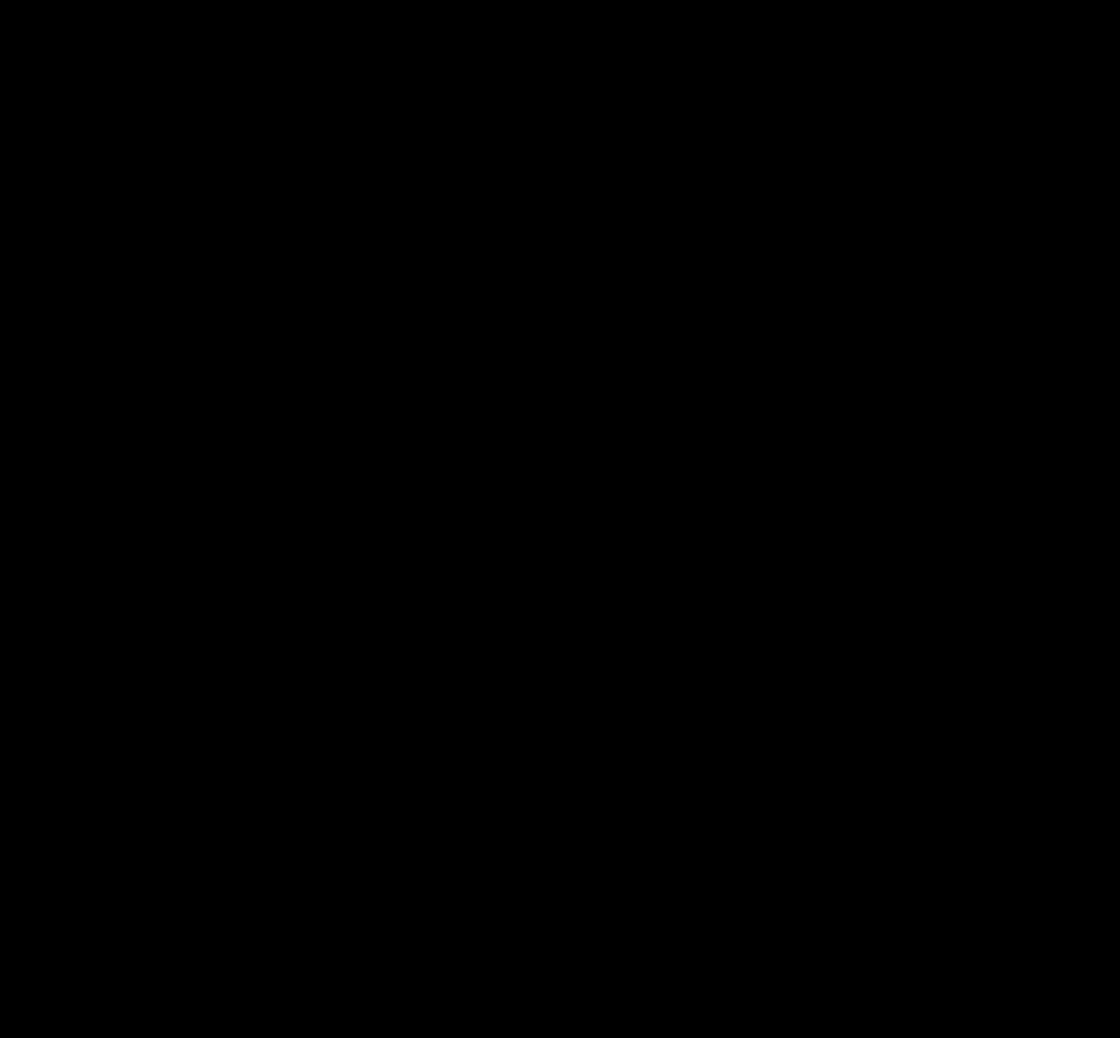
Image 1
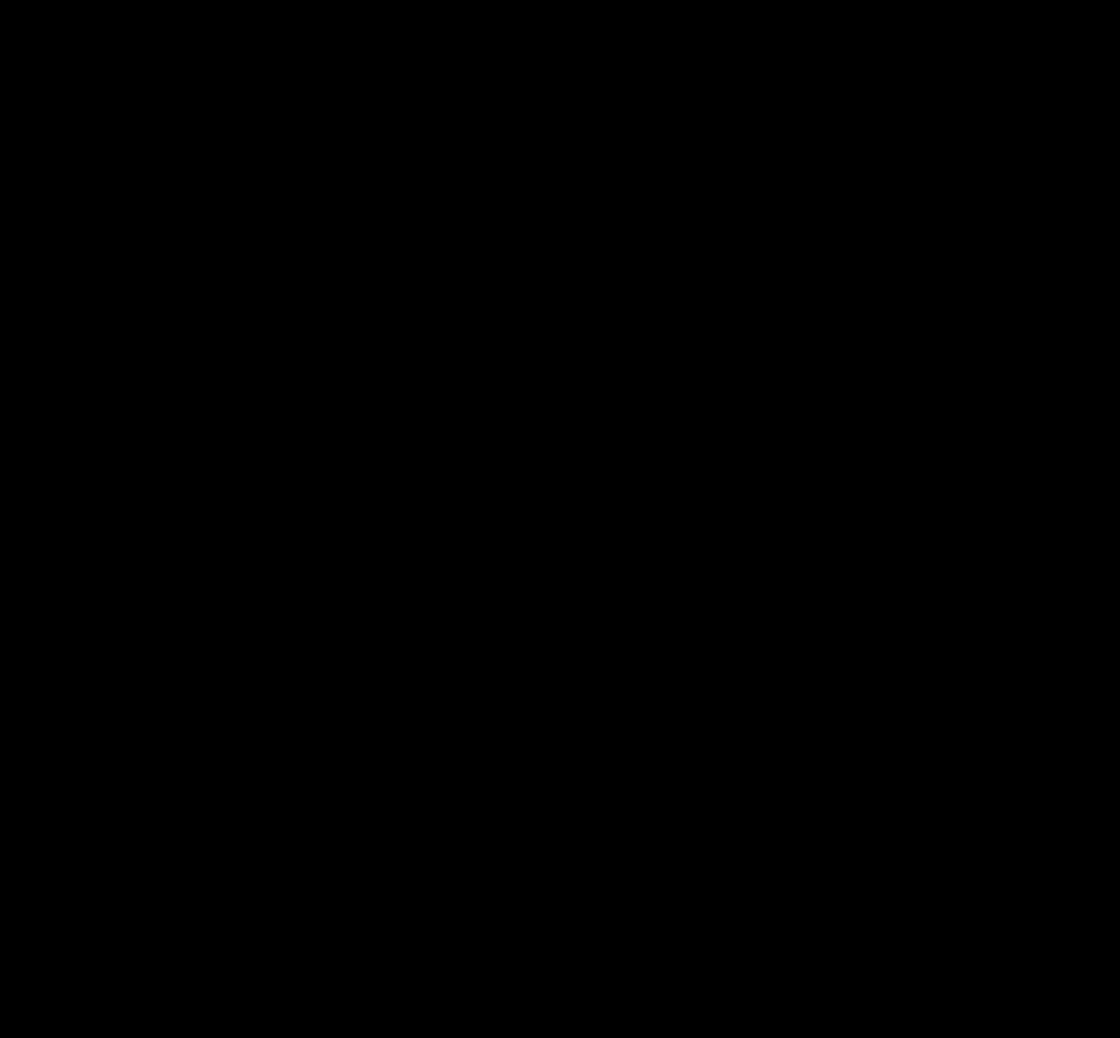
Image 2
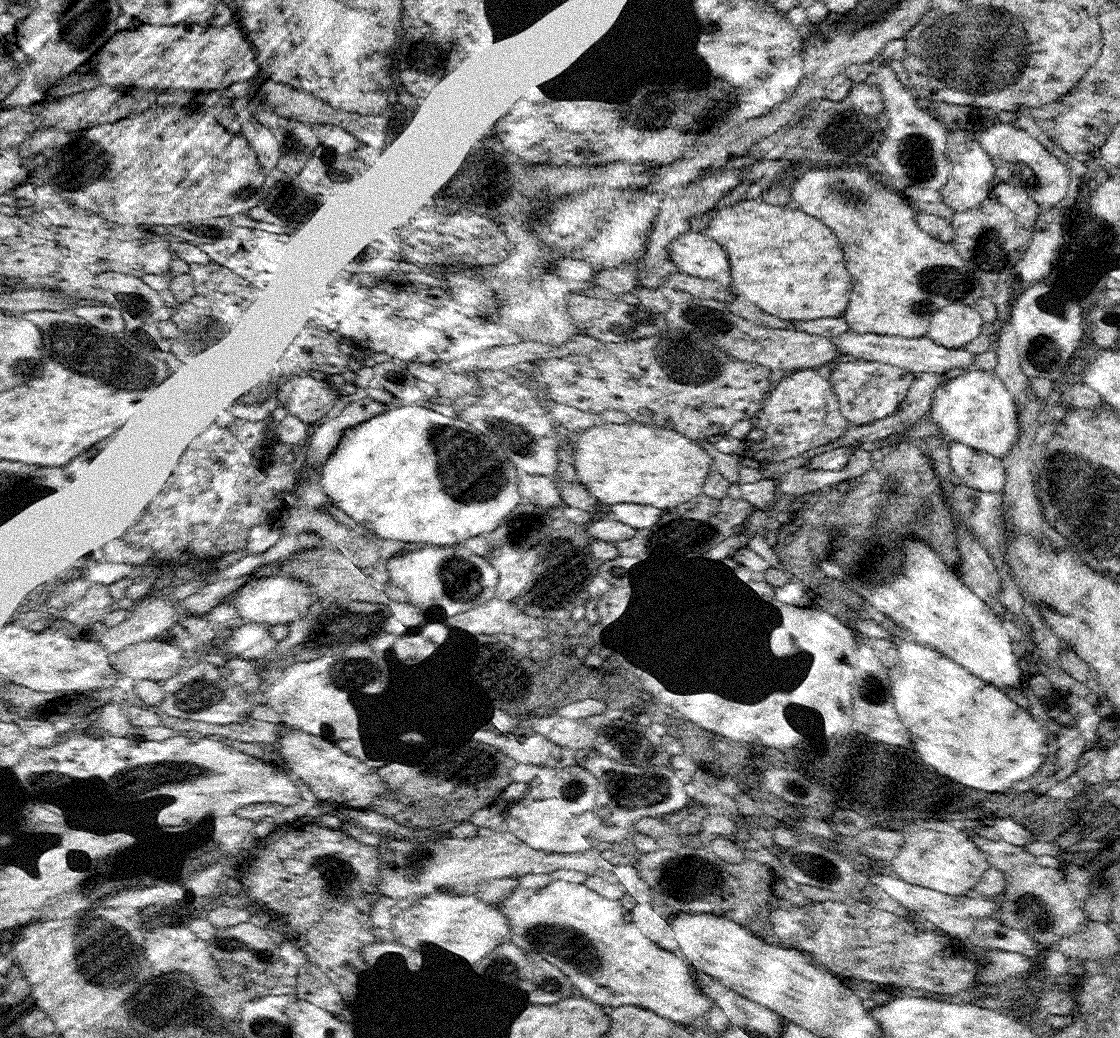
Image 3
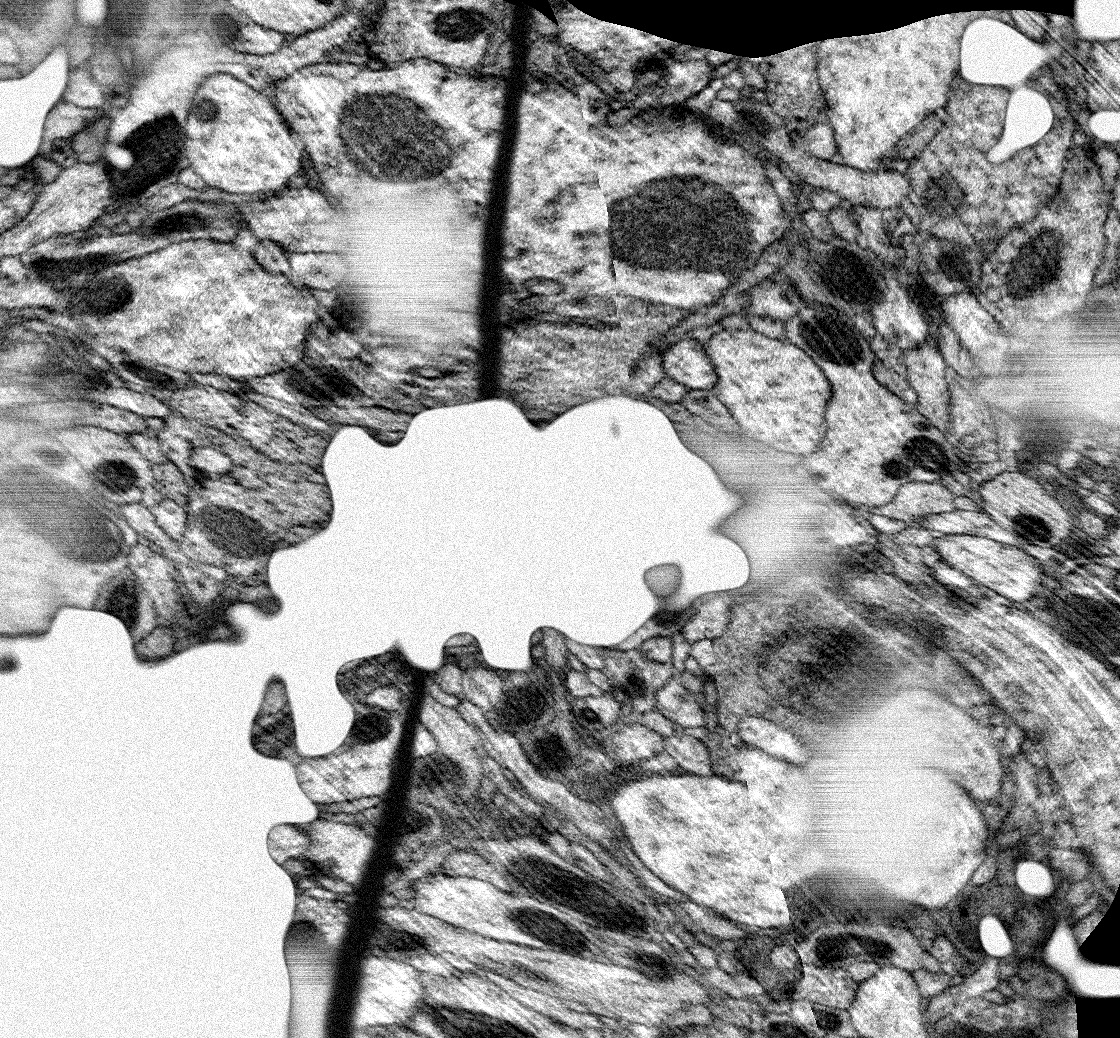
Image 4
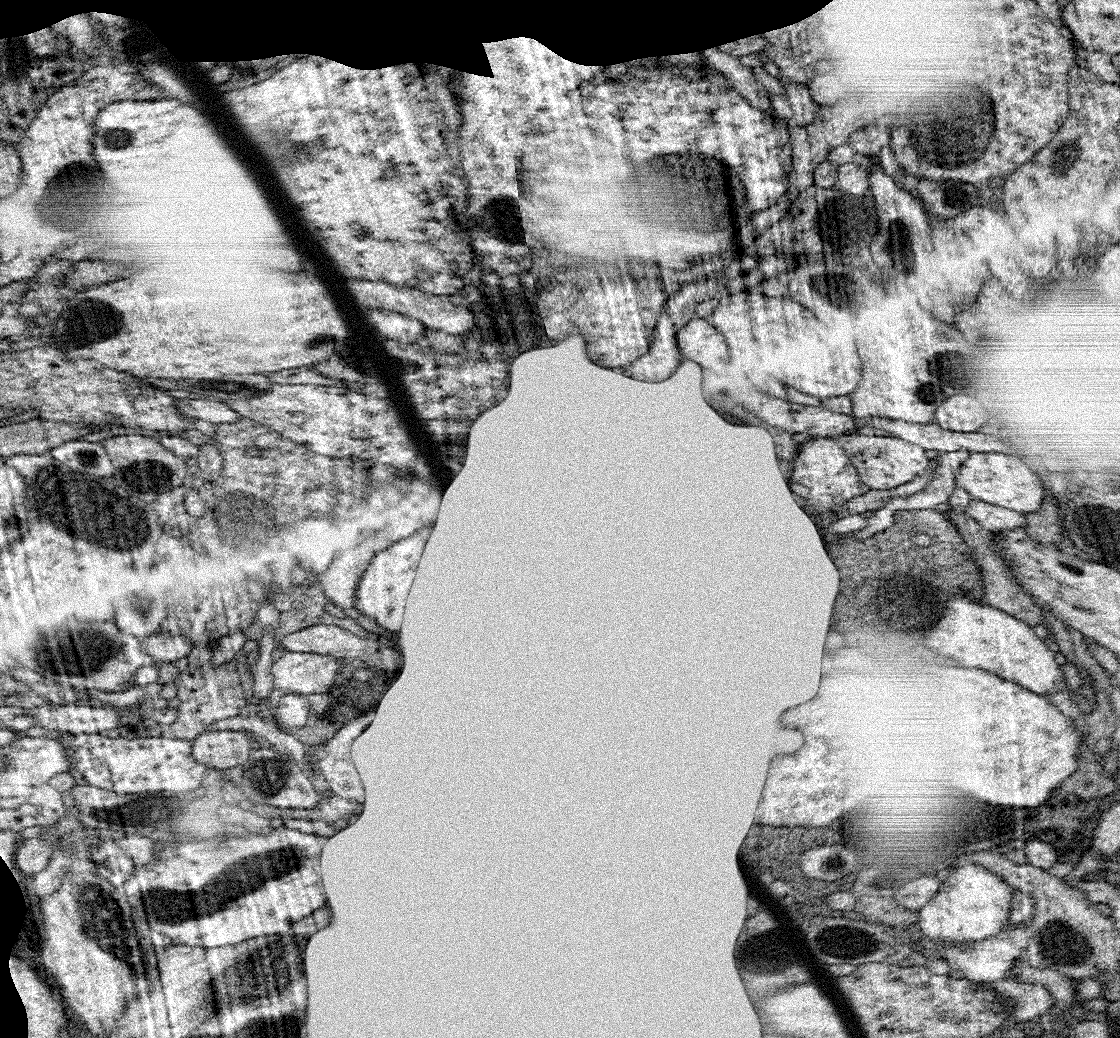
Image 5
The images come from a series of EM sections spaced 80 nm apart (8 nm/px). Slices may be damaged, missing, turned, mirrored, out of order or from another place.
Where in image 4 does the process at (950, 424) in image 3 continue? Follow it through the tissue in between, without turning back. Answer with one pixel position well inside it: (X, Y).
(1007, 570)

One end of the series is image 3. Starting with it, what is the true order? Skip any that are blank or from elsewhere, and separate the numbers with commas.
3, 5, 4

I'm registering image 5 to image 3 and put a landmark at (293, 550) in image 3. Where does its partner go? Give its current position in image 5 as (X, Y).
(299, 631)

